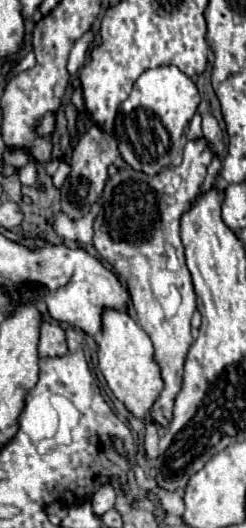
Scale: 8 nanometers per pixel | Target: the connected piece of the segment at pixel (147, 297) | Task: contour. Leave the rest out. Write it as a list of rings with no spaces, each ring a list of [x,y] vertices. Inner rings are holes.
[[[199,138],[185,144],[183,162],[179,166],[167,168],[159,176],[145,176],[143,172],[131,168],[119,170],[105,184],[103,196],[99,200],[103,210],[97,214],[93,224],[93,246],[125,282],[131,294],[133,308],[137,312],[137,324],[149,334],[155,346],[155,356],[165,388],[151,408],[151,418],[161,422],[163,426],[171,422],[173,400],[181,390],[181,364],[185,362],[187,350],[193,342],[189,322],[195,312],[195,296],[189,270],[183,262],[179,218],[181,212],[185,212],[185,208],[189,208],[189,204],[193,202],[193,196],[197,196],[197,192],[201,190],[211,160],[213,152],[209,150],[207,140]],[[165,240],[171,242],[177,250],[179,270],[171,270],[167,266],[167,256],[163,250]]]

